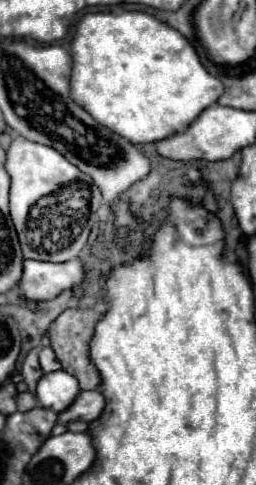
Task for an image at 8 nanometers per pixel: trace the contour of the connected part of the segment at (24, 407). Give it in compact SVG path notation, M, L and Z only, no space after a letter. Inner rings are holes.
M24 391L24 393L18 393L18 397L16 397L16 403L18 403L18 411L30 411L30 409L34 409L36 405L38 405L38 401L36 401L36 397L30 393L30 391Z

